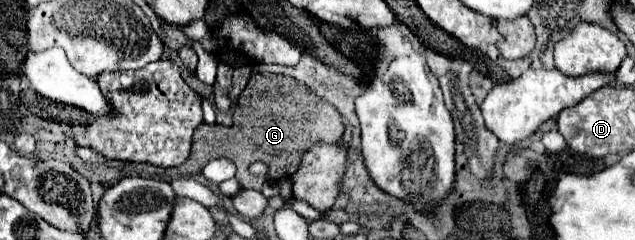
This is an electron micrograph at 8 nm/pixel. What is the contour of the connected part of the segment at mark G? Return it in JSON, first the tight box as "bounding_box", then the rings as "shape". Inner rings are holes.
{"bounding_box":[120,73,344,189],"shape":[[[256,73],[250,77],[246,89],[240,93],[238,107],[234,113],[234,125],[224,127],[224,125],[204,125],[200,123],[194,131],[194,141],[192,141],[192,155],[188,161],[184,161],[180,167],[172,169],[160,169],[150,163],[124,163],[120,169],[122,177],[126,175],[140,175],[146,173],[150,177],[176,177],[176,175],[196,175],[200,173],[208,161],[226,157],[230,159],[238,173],[236,177],[240,179],[240,185],[244,189],[262,189],[264,179],[262,177],[252,177],[248,173],[248,165],[254,161],[262,161],[270,167],[270,177],[272,179],[284,179],[290,177],[298,165],[306,149],[316,143],[334,143],[342,137],[344,133],[344,123],[342,115],[338,109],[312,93],[304,83],[286,77],[286,75],[276,75],[276,73]]]}

